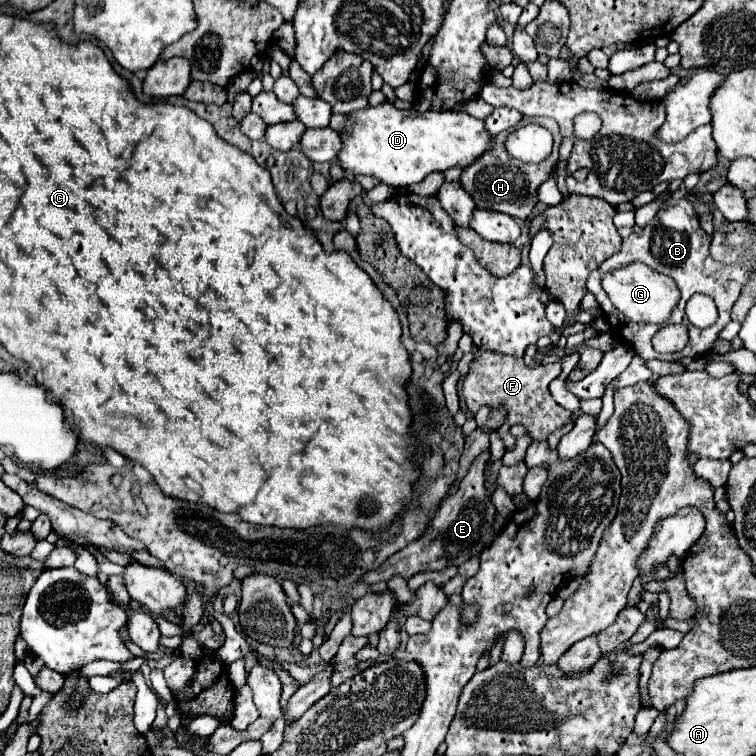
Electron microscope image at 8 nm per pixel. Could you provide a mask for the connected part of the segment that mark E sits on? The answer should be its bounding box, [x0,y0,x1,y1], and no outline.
[360,452,496,586]

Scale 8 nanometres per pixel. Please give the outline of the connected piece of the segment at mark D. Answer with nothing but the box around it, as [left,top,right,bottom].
[338,102,494,188]

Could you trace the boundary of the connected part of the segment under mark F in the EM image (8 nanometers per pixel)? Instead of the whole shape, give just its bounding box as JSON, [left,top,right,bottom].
[462,348,572,450]

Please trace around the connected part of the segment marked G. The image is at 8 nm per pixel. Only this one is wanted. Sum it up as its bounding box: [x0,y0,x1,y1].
[602,262,680,324]

